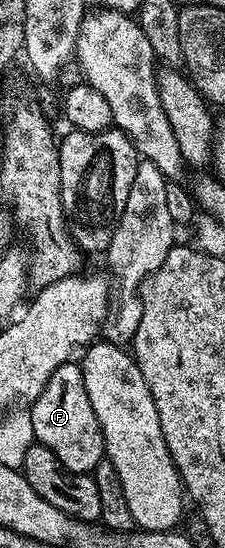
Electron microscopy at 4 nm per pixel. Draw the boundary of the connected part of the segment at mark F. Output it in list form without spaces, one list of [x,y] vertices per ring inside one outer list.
[[[81,363],[61,364],[56,374],[48,378],[48,386],[44,386],[42,393],[29,405],[28,415],[35,441],[52,450],[52,454],[56,454],[56,458],[60,458],[60,462],[68,470],[90,474],[103,460],[106,450],[104,438],[100,422],[96,418],[96,410],[92,410],[88,390],[84,390]]]

